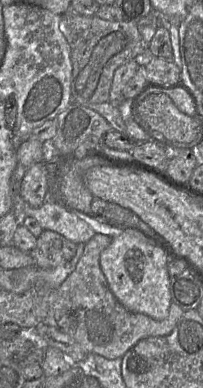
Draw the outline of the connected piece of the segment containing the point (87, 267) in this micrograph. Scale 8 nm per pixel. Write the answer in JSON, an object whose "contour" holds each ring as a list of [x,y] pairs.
{"contour":[[[95,234],[86,242],[75,270],[55,292],[55,300],[43,323],[72,337],[87,353],[99,354],[107,359],[122,357],[140,340],[169,335],[184,311],[171,302],[164,320],[128,311],[113,295],[100,267],[100,255],[112,242],[104,234]]]}

